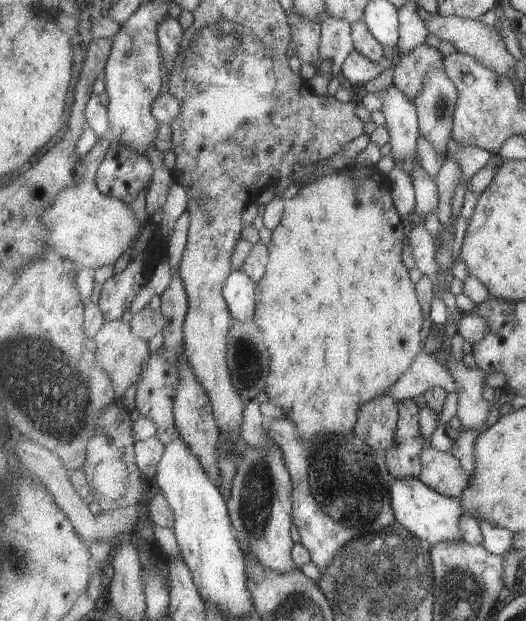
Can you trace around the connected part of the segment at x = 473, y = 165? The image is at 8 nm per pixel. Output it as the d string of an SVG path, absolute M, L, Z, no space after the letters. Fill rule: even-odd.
M453 134L451 142L448 145L449 151L447 156L458 160L463 168L463 177L459 181L465 180L470 182L471 178L480 172L485 166L493 163L496 167L500 168L503 164L502 157L495 157L495 154L486 149L480 147L473 147L468 145L461 145Z

